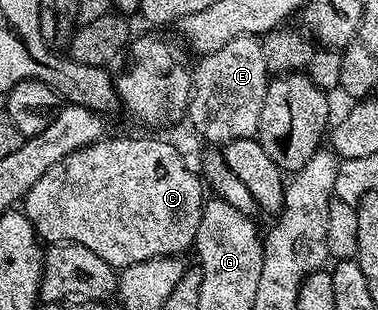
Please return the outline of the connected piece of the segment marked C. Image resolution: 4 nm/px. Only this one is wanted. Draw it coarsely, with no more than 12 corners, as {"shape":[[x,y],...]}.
{"shape":[[108,138],[22,200],[117,269],[183,256],[206,202],[164,139]]}

